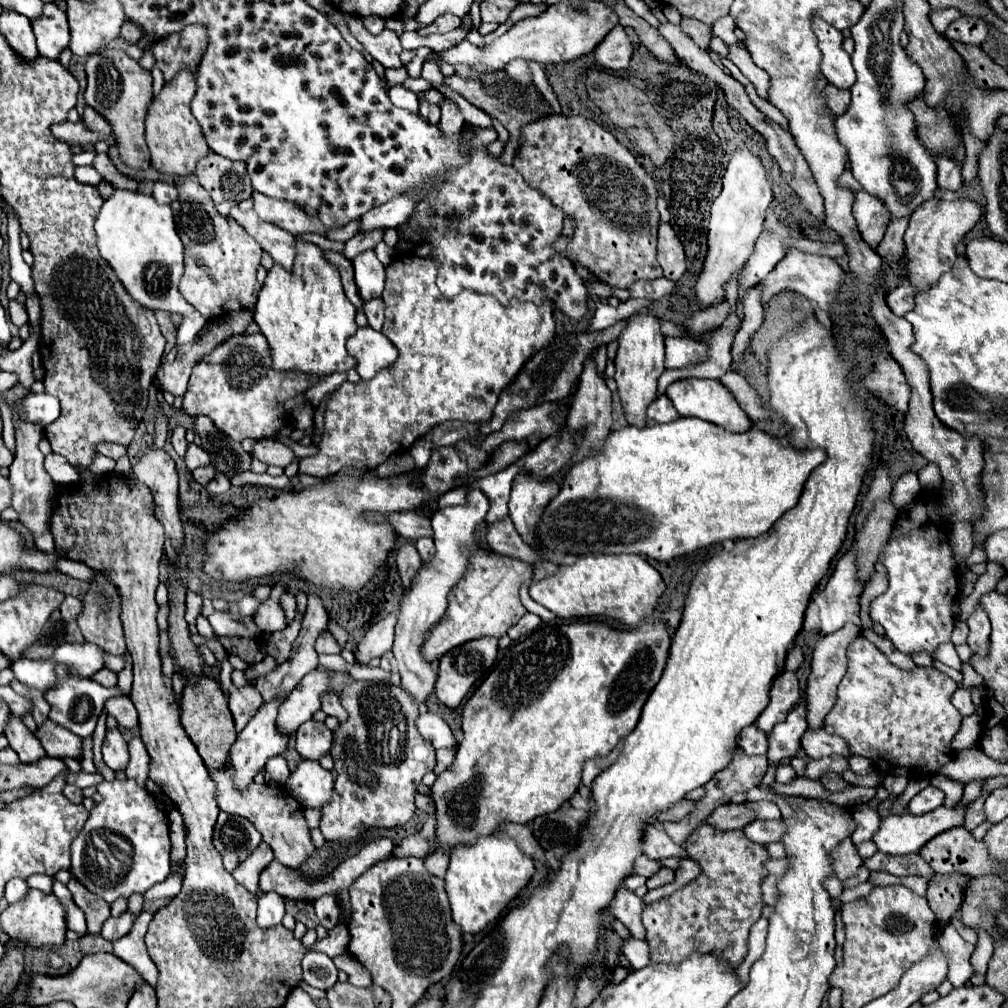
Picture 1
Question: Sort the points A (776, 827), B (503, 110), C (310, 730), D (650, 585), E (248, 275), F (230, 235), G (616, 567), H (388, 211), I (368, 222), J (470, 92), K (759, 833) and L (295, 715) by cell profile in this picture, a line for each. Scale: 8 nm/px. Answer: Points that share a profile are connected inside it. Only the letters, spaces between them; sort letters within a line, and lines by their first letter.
A K
B J
C
D G
E F
H I
L

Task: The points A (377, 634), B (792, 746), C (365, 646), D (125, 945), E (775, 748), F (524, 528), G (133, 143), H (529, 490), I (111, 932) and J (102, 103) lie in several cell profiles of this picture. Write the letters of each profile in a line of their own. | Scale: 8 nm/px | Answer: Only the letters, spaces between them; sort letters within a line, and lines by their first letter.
A C
B E
D
F H
G J
I

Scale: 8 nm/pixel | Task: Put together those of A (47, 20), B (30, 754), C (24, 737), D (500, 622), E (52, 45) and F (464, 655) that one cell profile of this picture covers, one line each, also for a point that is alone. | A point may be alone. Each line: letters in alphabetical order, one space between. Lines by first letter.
A E
B C
D
F

